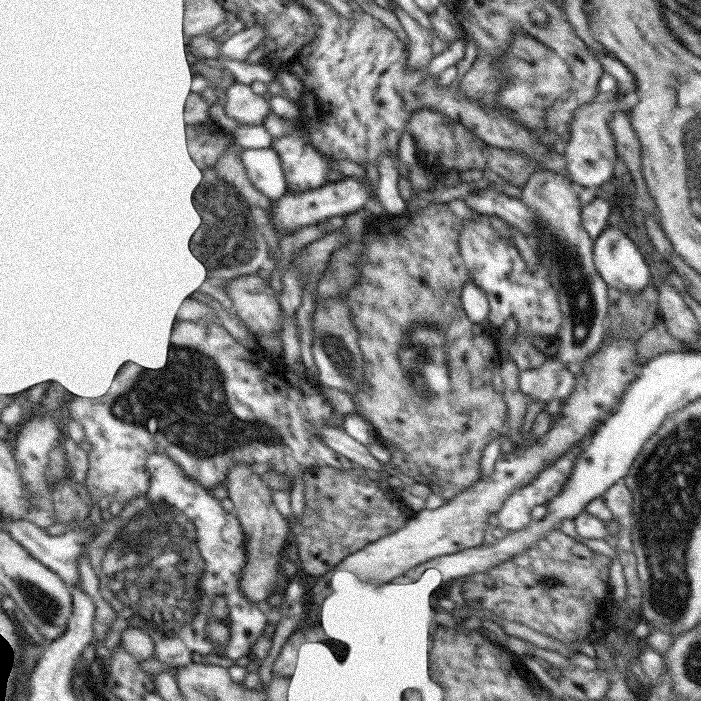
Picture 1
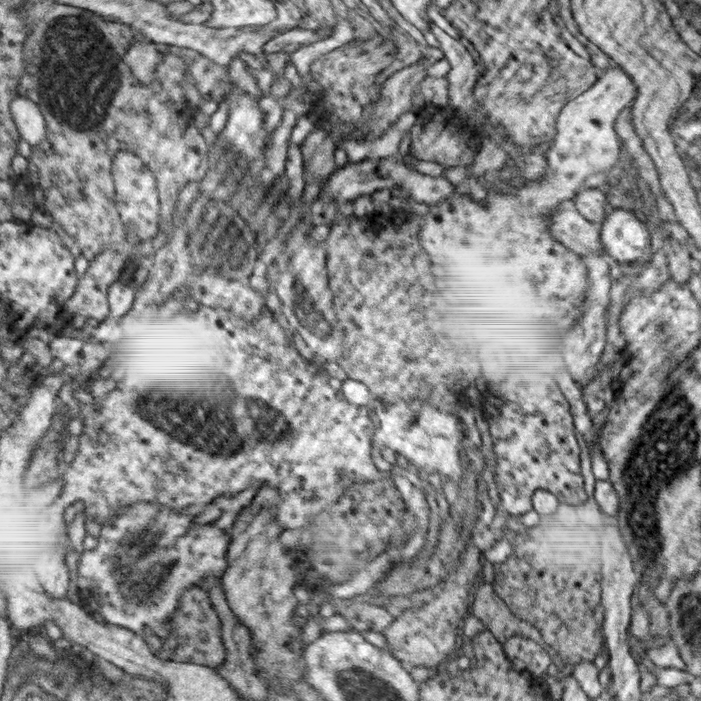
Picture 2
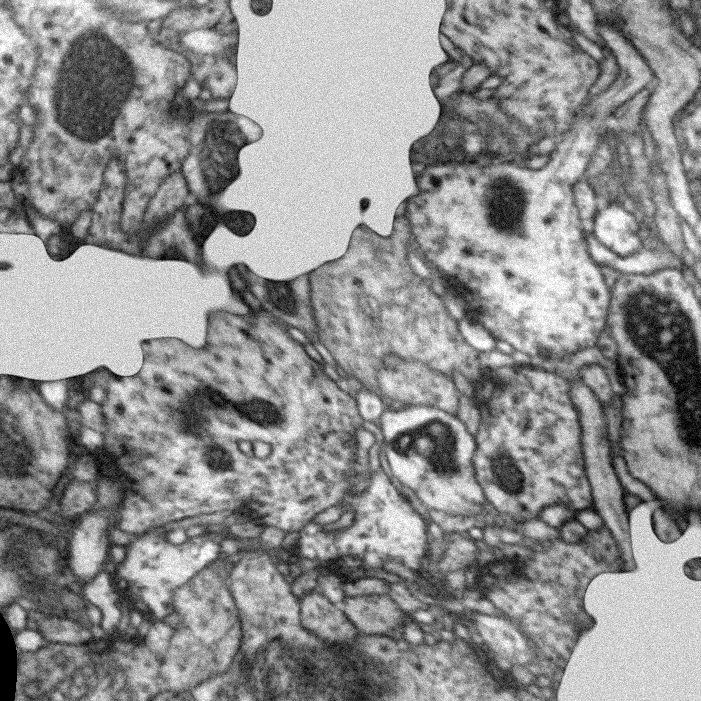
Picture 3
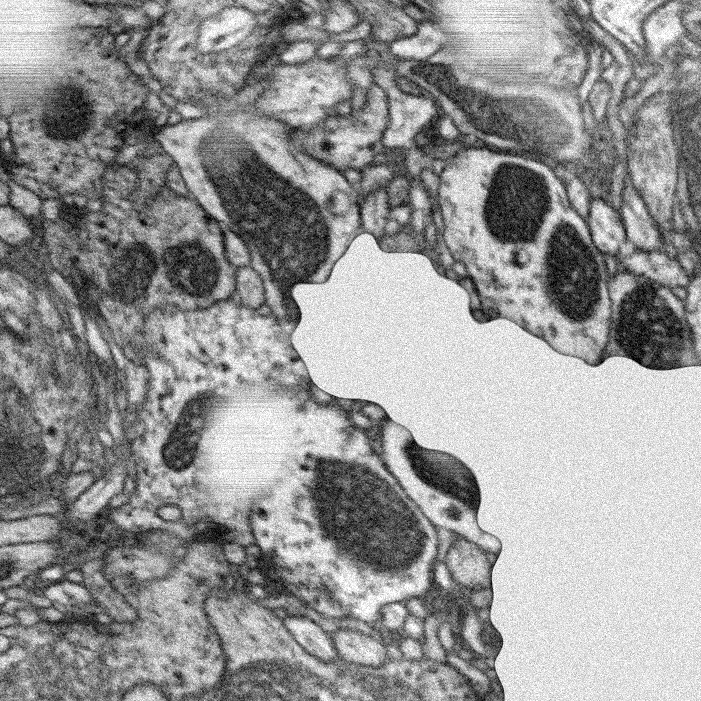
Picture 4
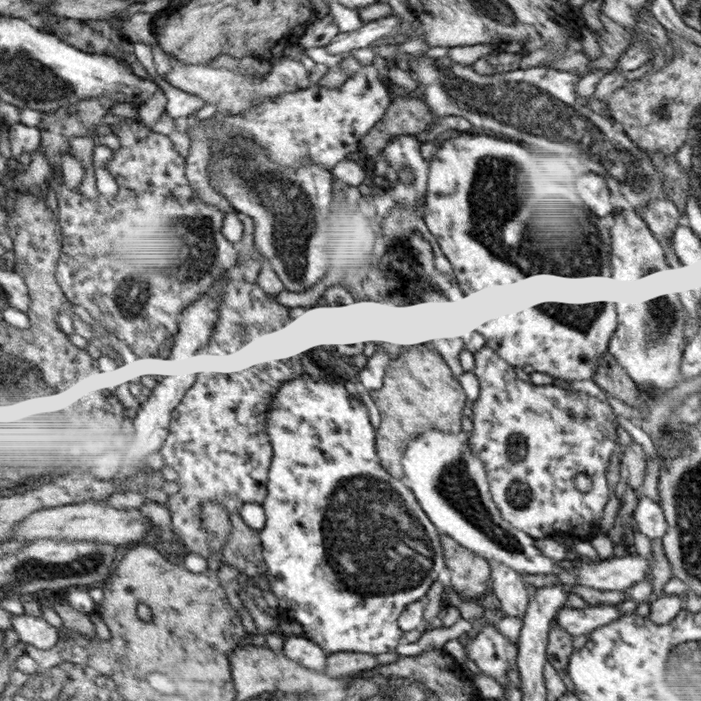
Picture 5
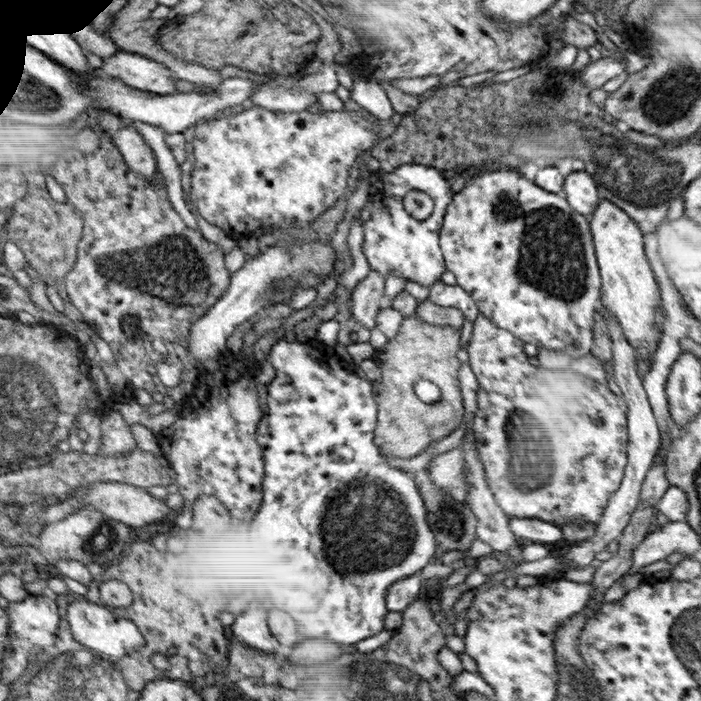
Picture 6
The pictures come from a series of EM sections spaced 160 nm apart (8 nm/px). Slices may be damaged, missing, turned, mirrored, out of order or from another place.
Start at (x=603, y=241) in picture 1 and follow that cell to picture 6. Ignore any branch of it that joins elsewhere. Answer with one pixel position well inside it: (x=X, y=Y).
(x=579, y=187)

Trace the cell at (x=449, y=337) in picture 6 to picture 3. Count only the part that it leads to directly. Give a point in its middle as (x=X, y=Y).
(x=411, y=383)

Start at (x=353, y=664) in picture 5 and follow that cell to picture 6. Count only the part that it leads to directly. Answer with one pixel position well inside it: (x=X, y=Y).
(x=310, y=653)

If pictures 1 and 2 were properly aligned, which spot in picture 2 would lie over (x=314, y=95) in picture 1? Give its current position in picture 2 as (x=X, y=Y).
(x=295, y=88)

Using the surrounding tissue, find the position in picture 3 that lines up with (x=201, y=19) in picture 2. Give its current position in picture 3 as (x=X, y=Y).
(x=214, y=25)

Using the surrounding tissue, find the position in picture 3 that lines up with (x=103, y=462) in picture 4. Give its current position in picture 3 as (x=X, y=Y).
(x=118, y=459)

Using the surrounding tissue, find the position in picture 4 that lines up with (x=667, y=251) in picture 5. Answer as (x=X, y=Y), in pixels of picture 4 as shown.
(x=667, y=281)

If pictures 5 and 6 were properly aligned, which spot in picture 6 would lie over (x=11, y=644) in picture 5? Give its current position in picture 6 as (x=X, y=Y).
(x=20, y=627)

